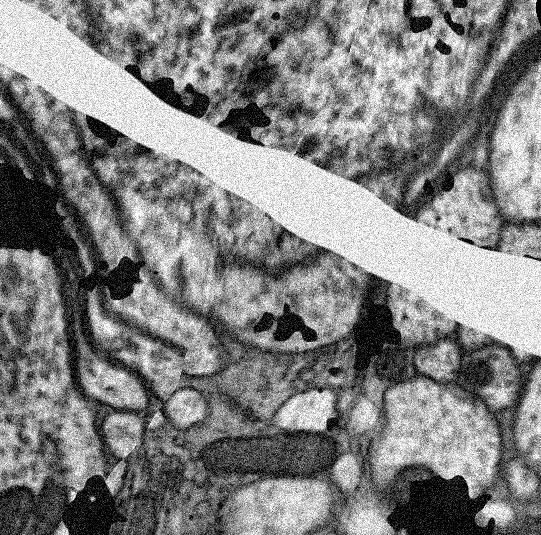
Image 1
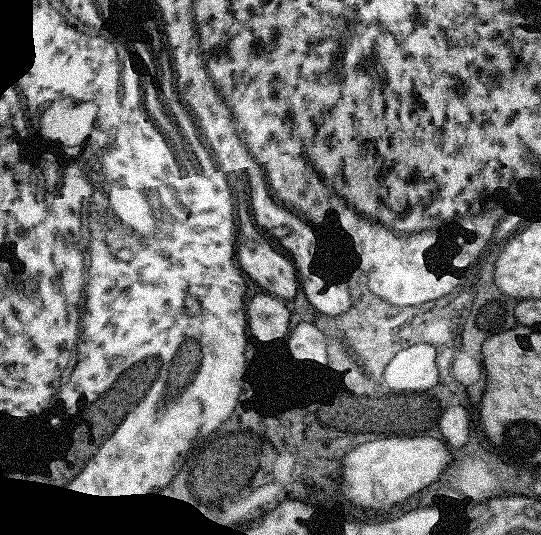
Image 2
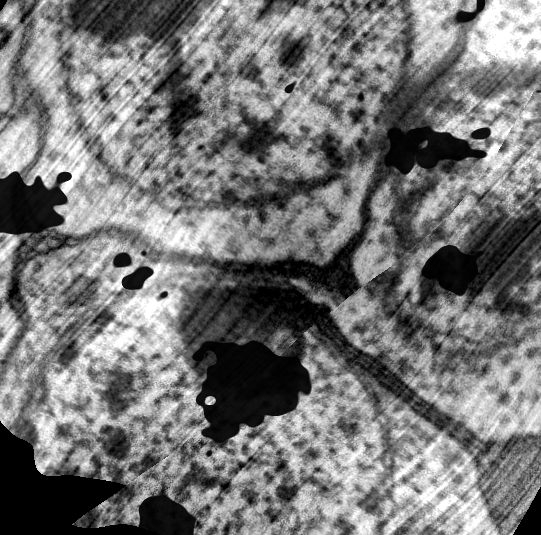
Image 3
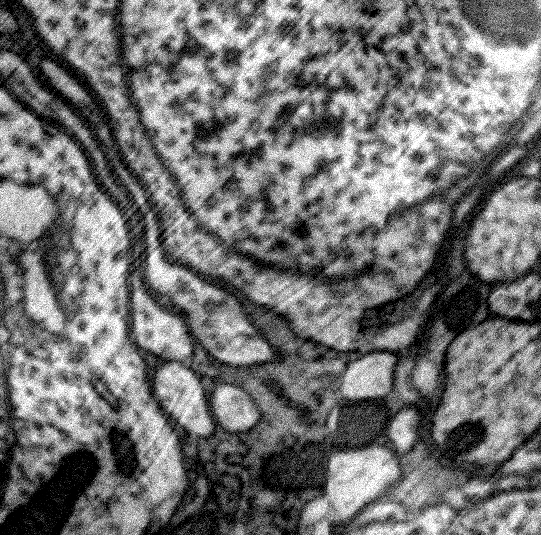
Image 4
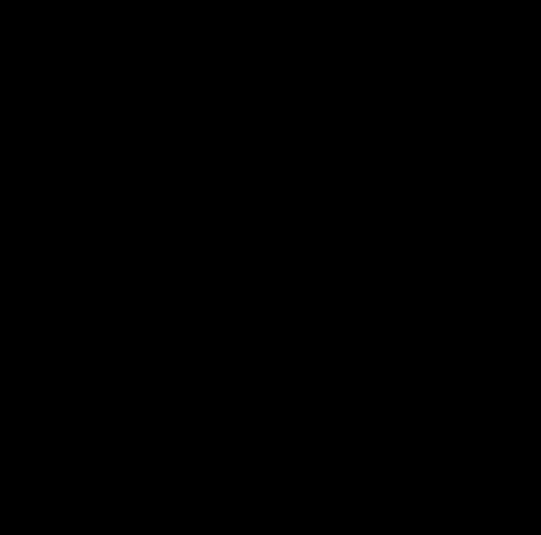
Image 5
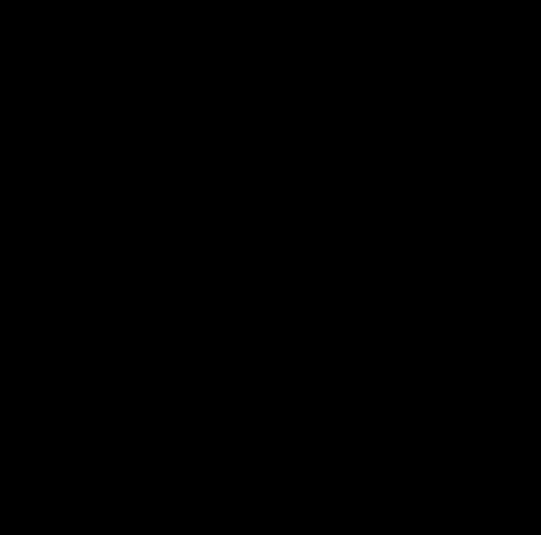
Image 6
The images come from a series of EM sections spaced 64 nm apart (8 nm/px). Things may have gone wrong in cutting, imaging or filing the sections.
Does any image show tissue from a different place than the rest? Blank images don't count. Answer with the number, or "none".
3

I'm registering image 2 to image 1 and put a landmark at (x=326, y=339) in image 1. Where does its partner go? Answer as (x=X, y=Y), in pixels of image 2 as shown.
(x=428, y=296)

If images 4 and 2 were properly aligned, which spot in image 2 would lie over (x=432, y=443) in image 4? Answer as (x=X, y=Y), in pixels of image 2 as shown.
(x=493, y=435)

